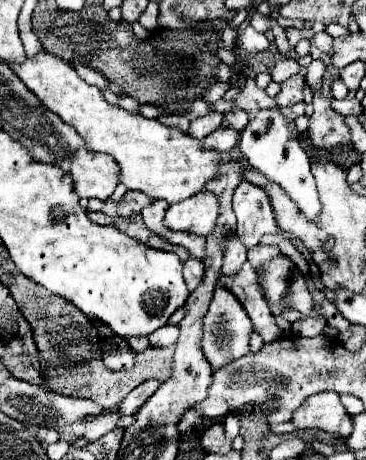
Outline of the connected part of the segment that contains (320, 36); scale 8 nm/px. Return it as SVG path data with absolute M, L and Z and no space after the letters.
M316 33L312 37L312 45L322 49L324 53L332 53L332 37L328 33Z

